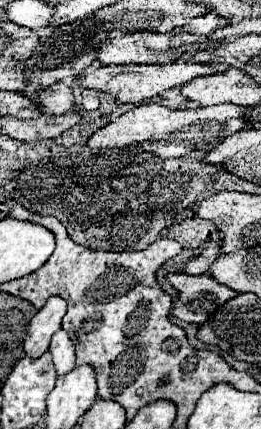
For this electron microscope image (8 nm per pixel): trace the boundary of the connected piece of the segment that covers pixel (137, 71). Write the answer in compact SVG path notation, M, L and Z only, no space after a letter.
M177 60L177 62L173 62L173 64L161 64L161 66L157 66L157 64L151 64L151 66L127 66L127 68L123 68L123 66L99 66L99 68L89 68L89 70L83 74L81 84L83 84L85 88L95 88L95 90L101 90L101 92L109 92L109 94L117 96L119 102L125 102L125 104L127 104L127 102L139 104L139 102L143 102L143 100L147 100L147 98L151 98L151 96L155 96L155 94L159 94L159 92L163 92L163 90L169 90L169 88L175 88L175 86L187 84L187 82L191 82L195 76L211 76L211 72L225 72L227 68L231 68L231 66L227 66L227 64L195 64L193 60L189 60L189 62Z

